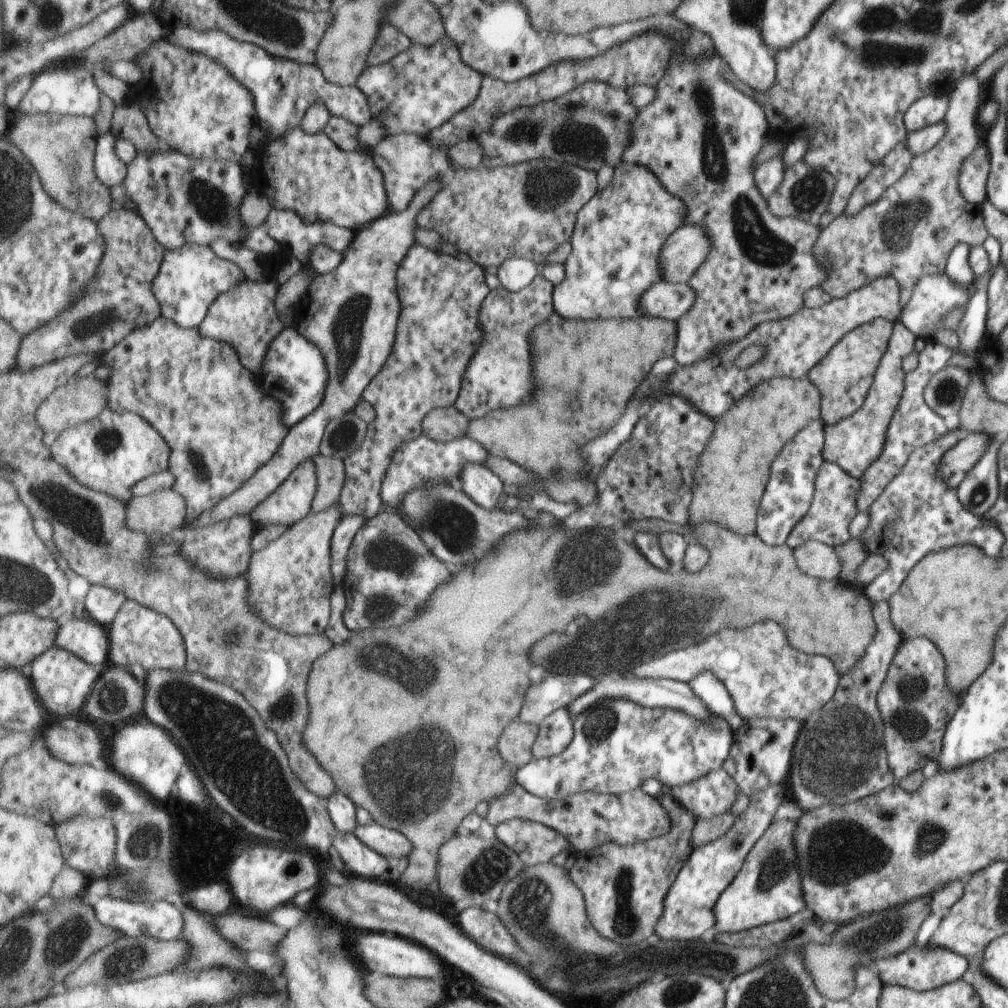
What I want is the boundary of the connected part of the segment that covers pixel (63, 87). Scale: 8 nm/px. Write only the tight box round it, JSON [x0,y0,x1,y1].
[18,64,102,118]

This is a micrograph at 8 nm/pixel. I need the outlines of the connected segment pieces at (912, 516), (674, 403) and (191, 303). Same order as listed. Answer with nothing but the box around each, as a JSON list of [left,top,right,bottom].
[[859,429,1005,602],[565,393,714,537],[152,242,247,328]]

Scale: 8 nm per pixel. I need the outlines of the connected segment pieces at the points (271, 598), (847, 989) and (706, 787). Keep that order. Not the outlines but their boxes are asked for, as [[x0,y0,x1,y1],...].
[[245,504,342,637],[800,897,930,1001],[516,700,737,821]]

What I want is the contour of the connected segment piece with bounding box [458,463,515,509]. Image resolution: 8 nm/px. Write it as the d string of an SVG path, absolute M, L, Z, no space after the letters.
M479 463L465 465L458 482L473 500L486 509L503 509L515 501L503 493L503 483L499 476Z

